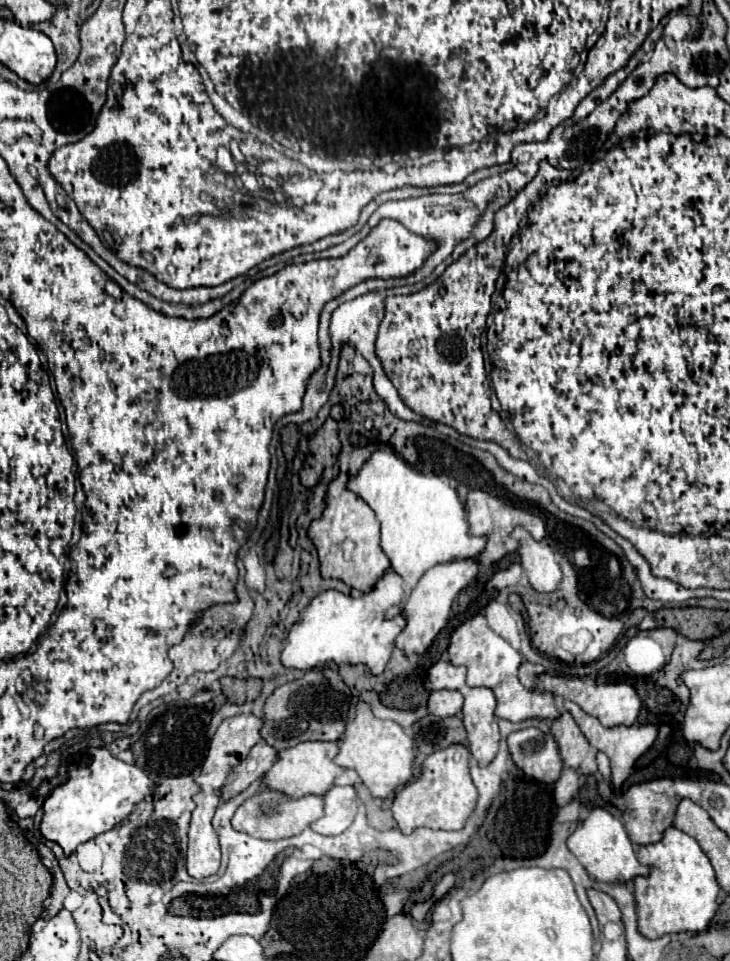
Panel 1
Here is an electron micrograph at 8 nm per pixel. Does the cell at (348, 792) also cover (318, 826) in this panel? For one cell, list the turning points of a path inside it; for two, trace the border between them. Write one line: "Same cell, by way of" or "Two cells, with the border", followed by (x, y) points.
Same cell, by way of (339, 812)

